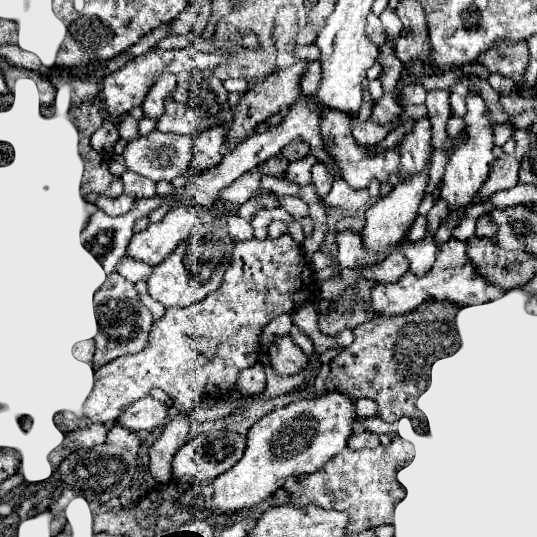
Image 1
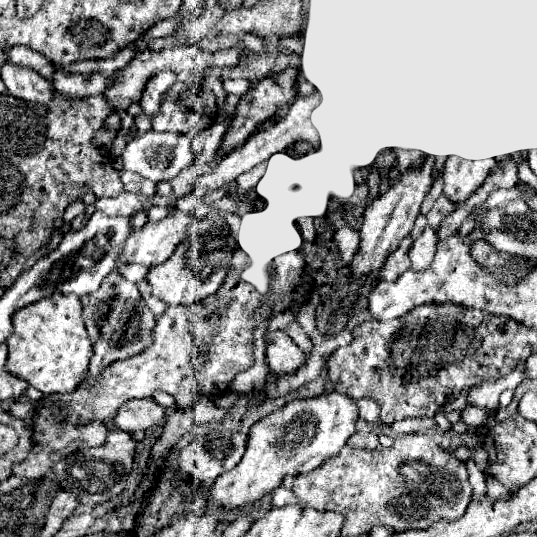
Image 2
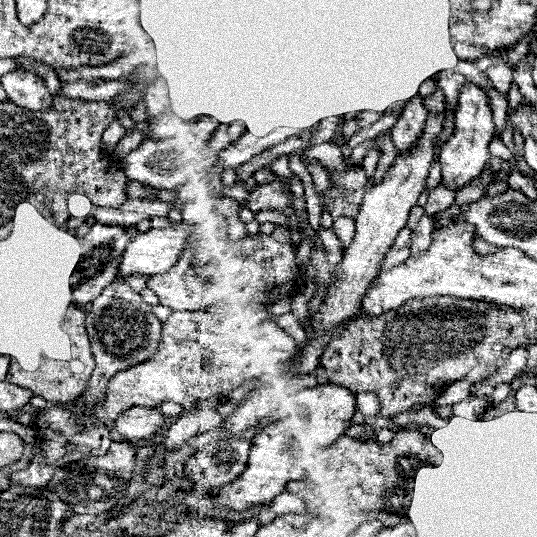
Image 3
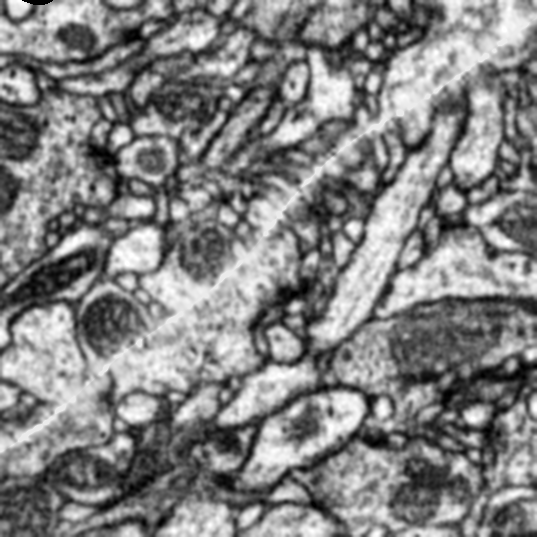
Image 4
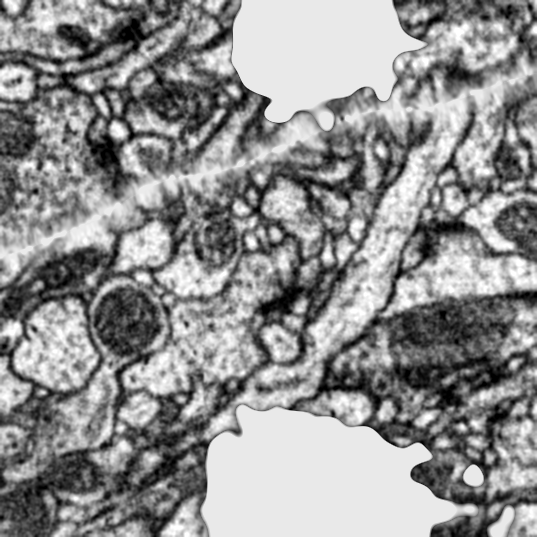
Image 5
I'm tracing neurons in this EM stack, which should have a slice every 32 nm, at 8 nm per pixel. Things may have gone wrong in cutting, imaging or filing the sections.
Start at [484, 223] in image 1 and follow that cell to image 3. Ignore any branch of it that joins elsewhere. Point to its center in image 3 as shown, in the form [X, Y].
[450, 267]

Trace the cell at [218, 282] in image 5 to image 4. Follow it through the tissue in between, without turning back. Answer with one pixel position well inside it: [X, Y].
[193, 266]

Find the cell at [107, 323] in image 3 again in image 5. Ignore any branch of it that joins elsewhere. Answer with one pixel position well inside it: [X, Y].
[127, 322]

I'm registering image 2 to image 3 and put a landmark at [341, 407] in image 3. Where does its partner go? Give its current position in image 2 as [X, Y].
[345, 415]

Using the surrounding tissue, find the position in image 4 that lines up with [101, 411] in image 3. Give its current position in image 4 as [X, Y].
[102, 397]

